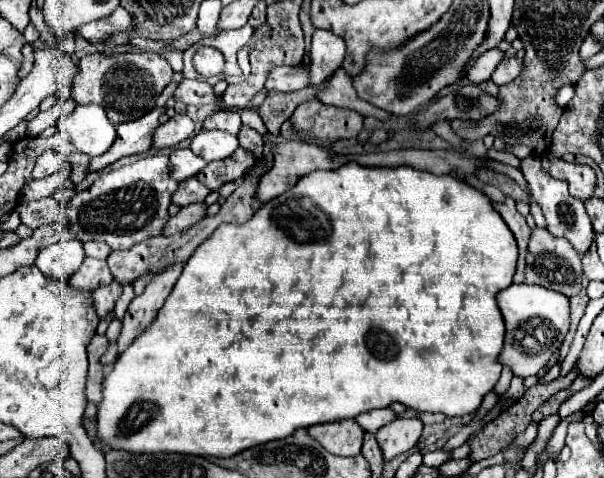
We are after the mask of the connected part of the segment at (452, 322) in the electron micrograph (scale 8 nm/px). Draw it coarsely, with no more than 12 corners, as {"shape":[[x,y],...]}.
{"shape":[[315,170],[197,246],[99,442],[227,458],[473,414],[517,242]]}

